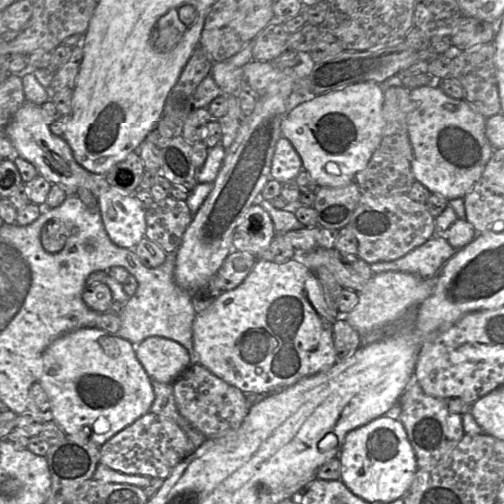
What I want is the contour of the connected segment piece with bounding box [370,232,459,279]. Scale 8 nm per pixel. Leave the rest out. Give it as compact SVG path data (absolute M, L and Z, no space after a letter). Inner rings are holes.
M437 232L432 238L405 256L387 262L370 264L374 274L398 271L423 279L437 278L446 262L457 252L445 238L445 232Z

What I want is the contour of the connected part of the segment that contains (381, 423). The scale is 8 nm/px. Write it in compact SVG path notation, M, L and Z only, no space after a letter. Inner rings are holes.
M384 415L348 432L338 454L340 480L367 502L389 503L402 499L418 470L415 452L398 418Z

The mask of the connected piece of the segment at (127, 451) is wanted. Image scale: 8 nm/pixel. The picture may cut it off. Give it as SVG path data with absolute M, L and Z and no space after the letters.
M149 411L100 447L100 463L125 474L166 479L188 454L189 439L184 430L171 419Z

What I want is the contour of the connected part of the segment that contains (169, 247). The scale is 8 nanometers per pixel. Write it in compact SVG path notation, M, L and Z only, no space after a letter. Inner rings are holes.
M168 196L154 201L146 210L145 237L156 242L167 254L175 253L192 218L185 200Z

